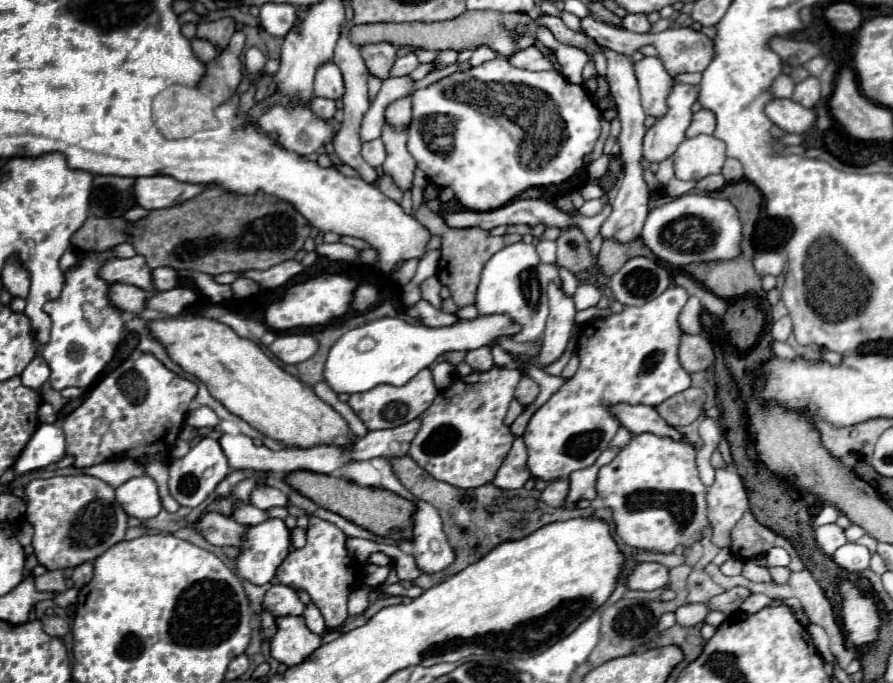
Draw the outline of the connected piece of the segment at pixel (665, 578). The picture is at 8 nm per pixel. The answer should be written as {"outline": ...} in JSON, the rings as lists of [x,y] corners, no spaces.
{"outline":[[[639,563],[627,581],[629,589],[641,591],[663,589],[667,583],[669,583],[669,569],[661,563]]]}

